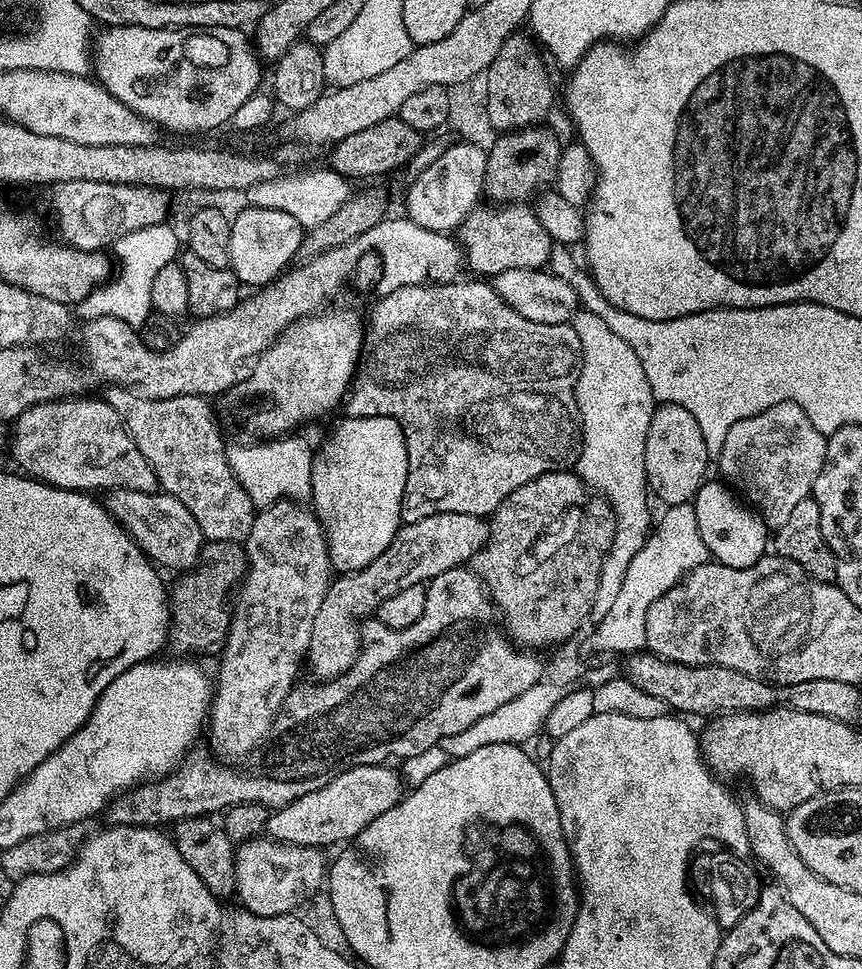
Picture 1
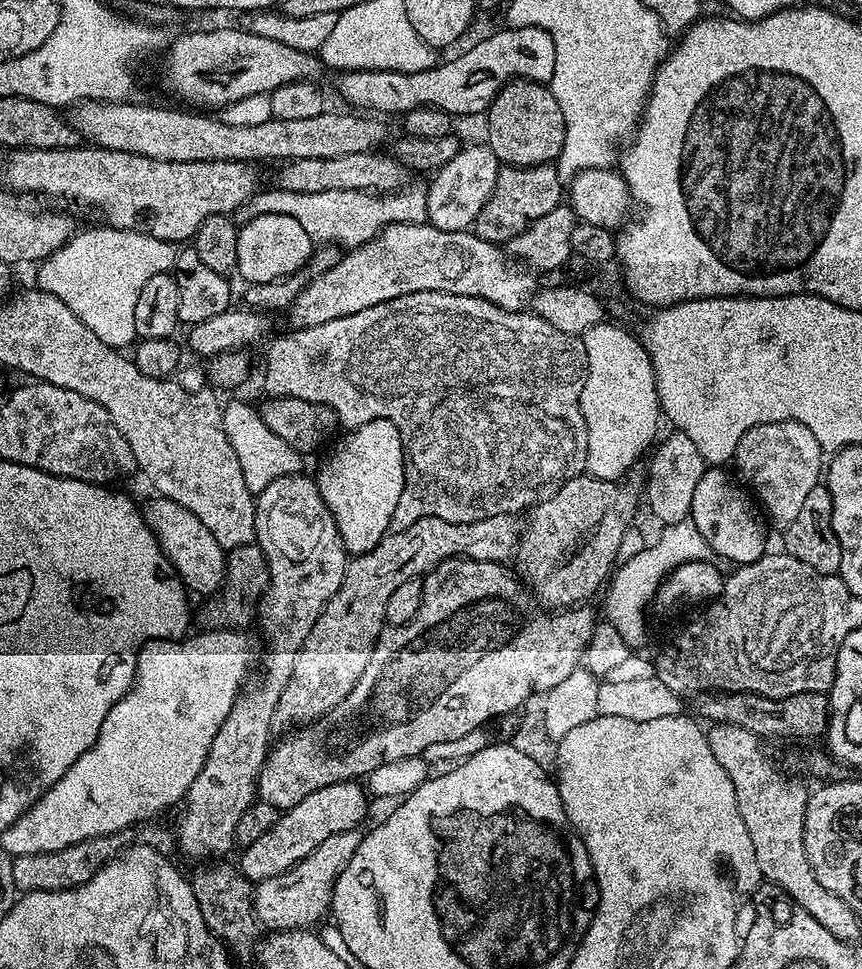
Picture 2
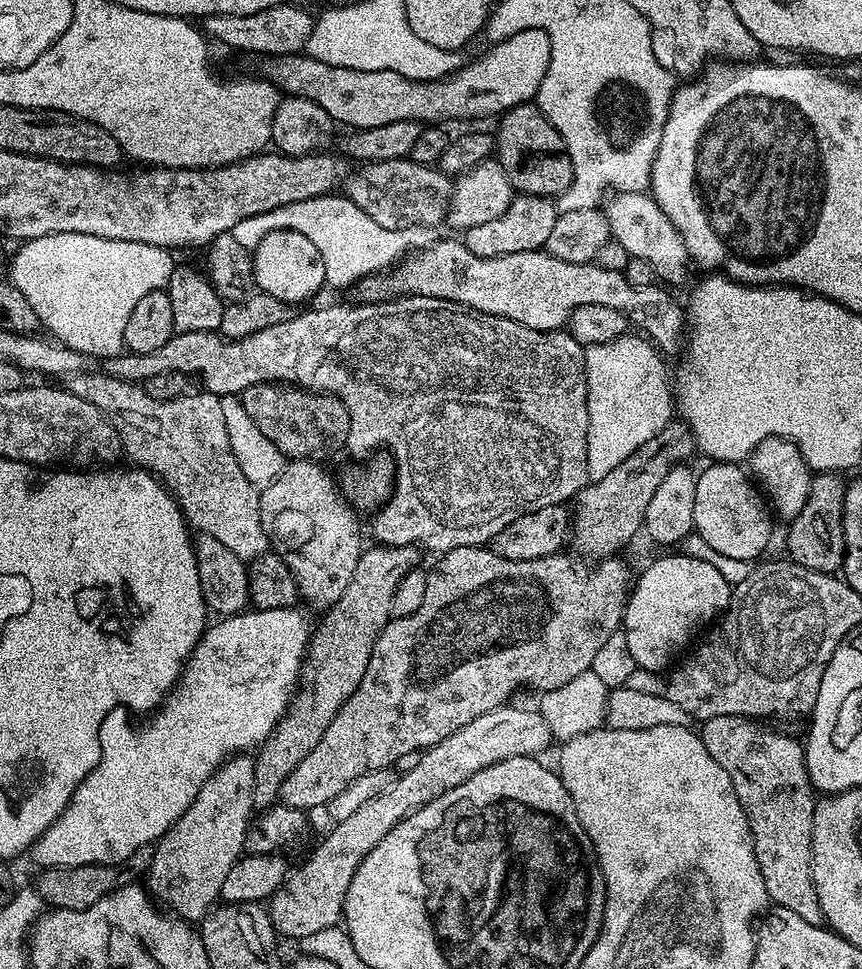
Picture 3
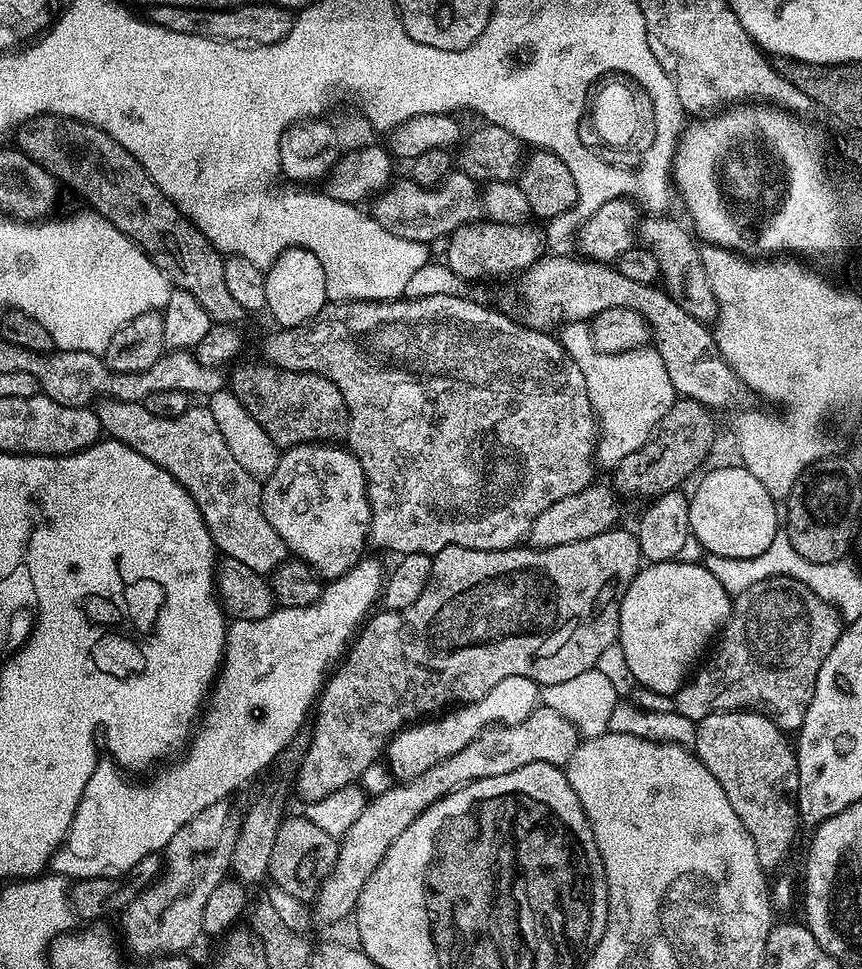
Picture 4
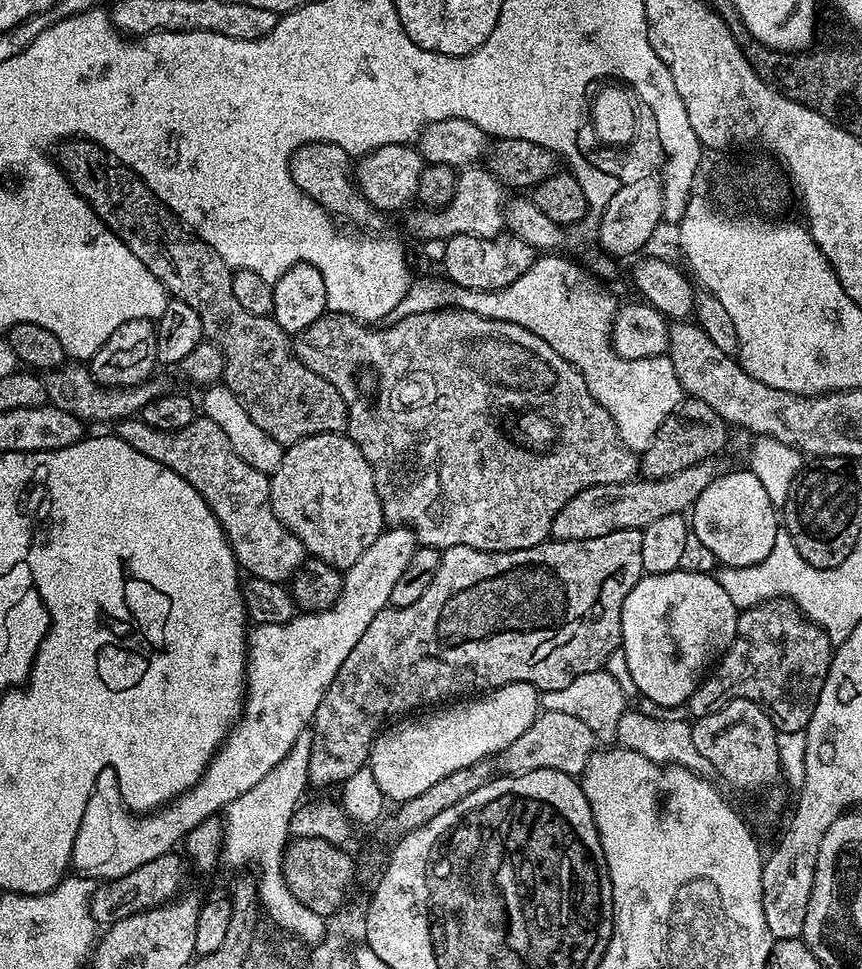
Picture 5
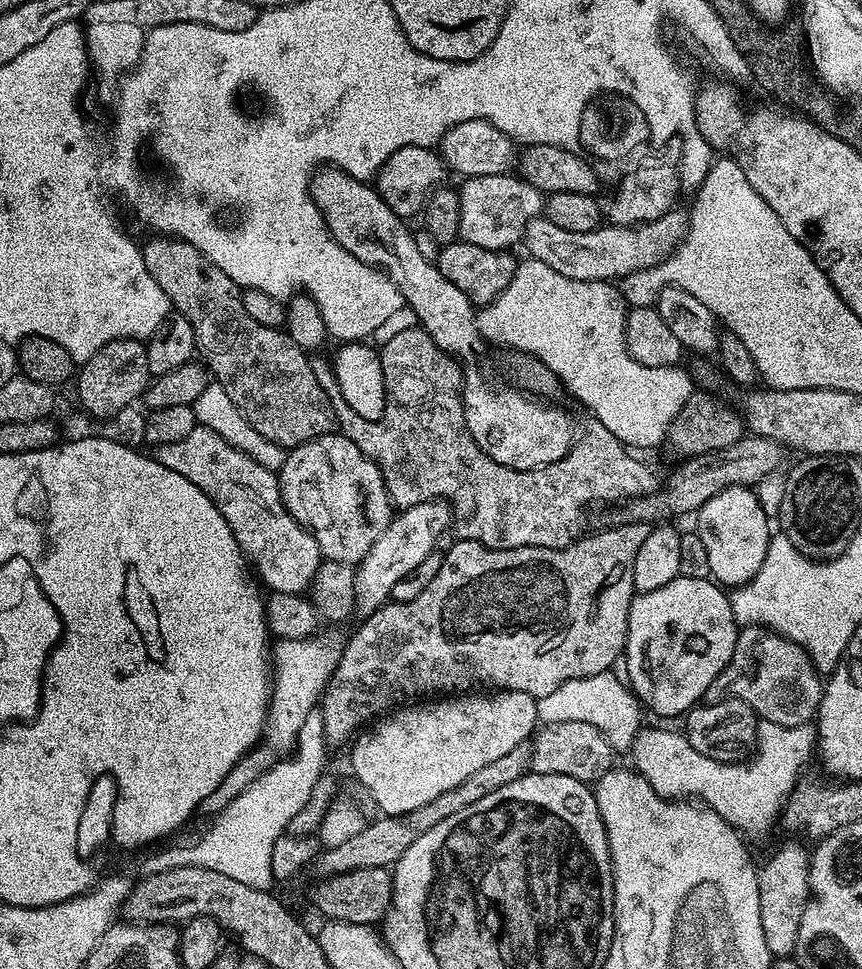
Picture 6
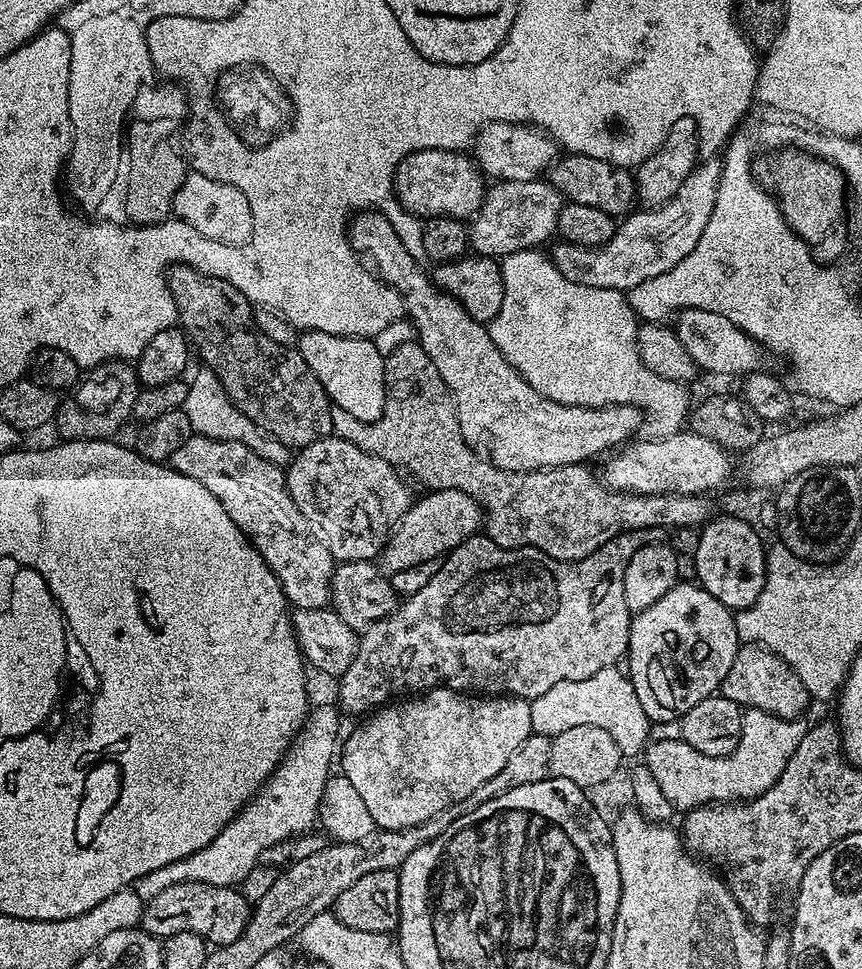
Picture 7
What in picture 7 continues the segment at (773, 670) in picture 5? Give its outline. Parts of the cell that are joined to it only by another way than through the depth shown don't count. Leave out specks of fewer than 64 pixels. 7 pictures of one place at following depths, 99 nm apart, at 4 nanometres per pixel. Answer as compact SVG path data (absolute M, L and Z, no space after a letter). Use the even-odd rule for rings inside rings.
M741 643L734 663L726 670L726 678L720 684L719 695L730 698L745 709L757 708L783 720L795 721L803 717L804 707L810 703L810 695L791 665L778 653L757 643Z

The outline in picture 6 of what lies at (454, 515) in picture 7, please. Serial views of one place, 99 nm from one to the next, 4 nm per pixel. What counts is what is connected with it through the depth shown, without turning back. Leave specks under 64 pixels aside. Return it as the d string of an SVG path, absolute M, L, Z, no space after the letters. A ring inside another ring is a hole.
M427 500L426 502L397 511L391 522L378 534L378 542L370 546L364 559L355 565L356 581L356 612L367 614L389 603L392 591L398 578L410 574L426 554L430 554L437 547L436 532L447 529L452 520L452 510L443 500Z

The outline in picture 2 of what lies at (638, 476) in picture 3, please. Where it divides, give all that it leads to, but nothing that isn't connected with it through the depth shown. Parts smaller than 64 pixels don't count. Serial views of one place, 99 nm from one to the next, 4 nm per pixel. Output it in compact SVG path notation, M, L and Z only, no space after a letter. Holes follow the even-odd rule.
M591 474L572 476L555 490L549 491L552 493L545 500L540 500L533 506L532 513L528 516L528 525L524 524L519 533L514 572L527 587L528 584L532 587L533 594L544 607L541 609L567 610L583 605L600 587L603 589L606 581L613 575L622 538L630 527L628 519L636 508L631 494L622 485L623 483L615 480L600 480Z

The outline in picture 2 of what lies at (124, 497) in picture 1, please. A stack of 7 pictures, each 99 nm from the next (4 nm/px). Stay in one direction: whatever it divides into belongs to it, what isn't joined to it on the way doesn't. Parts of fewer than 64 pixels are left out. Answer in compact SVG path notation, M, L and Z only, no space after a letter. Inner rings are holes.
M152 494L152 497L142 504L142 515L144 524L154 534L156 544L167 563L171 564L175 575L184 582L184 587L189 593L197 592L200 598L207 598L224 585L224 575L228 573L228 557L226 549L220 545L218 538L202 526L198 514L190 514L186 506L178 506L170 498L159 494Z

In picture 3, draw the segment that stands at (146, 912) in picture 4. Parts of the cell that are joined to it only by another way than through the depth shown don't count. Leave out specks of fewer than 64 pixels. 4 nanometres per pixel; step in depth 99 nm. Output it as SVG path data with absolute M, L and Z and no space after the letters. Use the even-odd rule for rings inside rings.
M236 754L225 760L202 786L198 798L190 802L186 814L152 848L152 861L146 873L151 895L161 905L169 904L164 906L189 922L203 920L220 900L226 874L230 874L245 851L248 825L254 819L255 765L255 759L248 754Z

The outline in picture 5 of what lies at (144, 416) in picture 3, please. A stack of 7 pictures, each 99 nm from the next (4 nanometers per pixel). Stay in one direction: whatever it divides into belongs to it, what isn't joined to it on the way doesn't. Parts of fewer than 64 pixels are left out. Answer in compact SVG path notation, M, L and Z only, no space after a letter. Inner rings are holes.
M197 415L190 426L182 426L177 432L163 432L150 426L145 420L129 418L119 421L118 435L134 450L154 458L162 466L174 470L210 506L214 518L222 526L228 545L236 555L237 565L249 577L275 584L291 581L292 575L306 562L304 543L274 514L272 509L272 481L269 473L254 470L238 454L226 439L226 434L206 415Z

